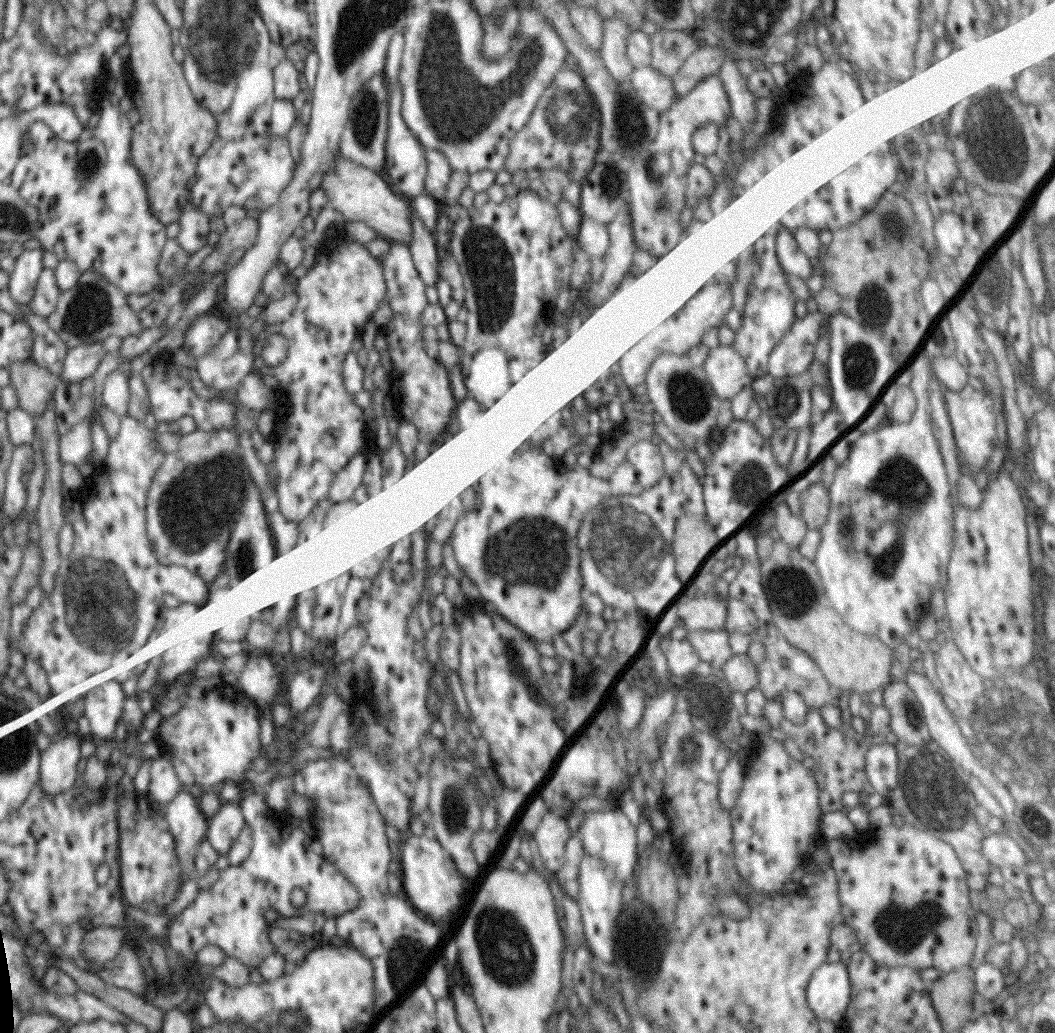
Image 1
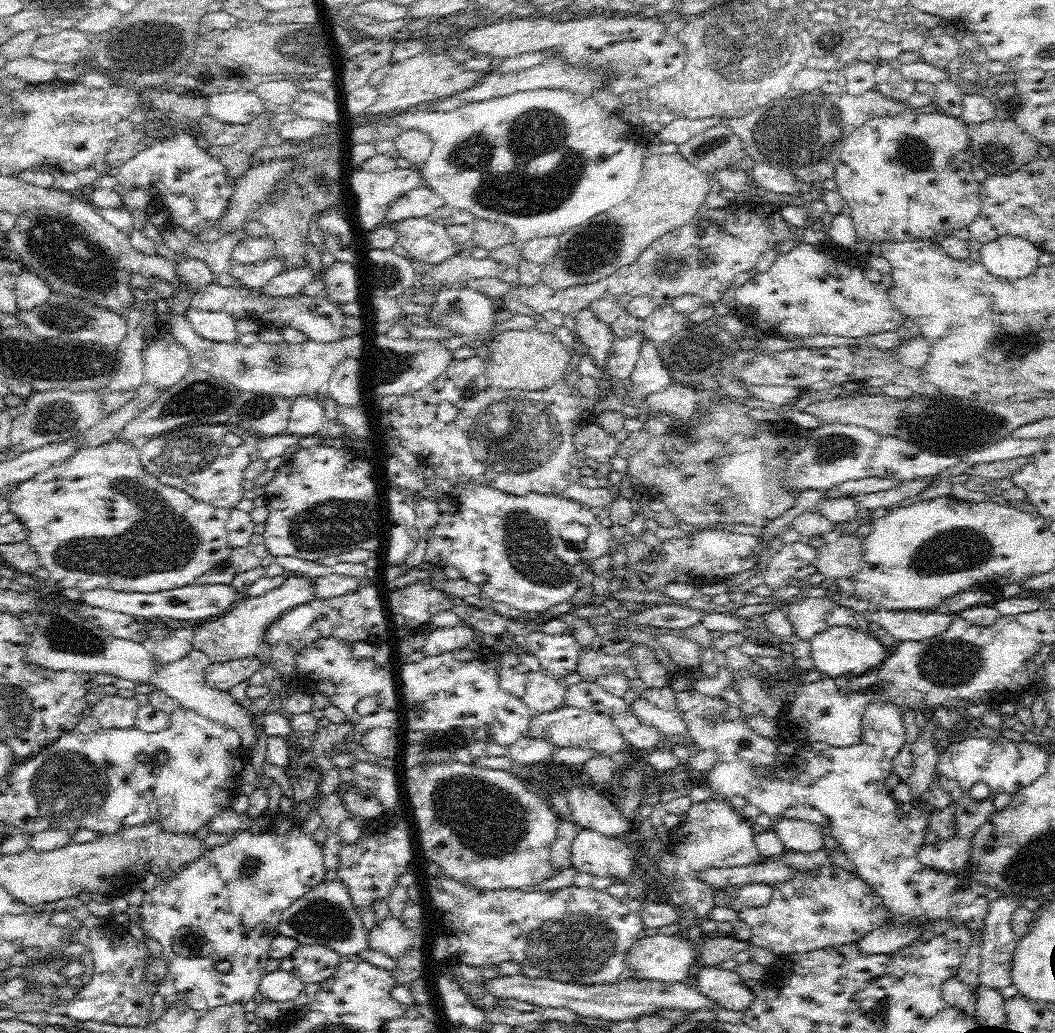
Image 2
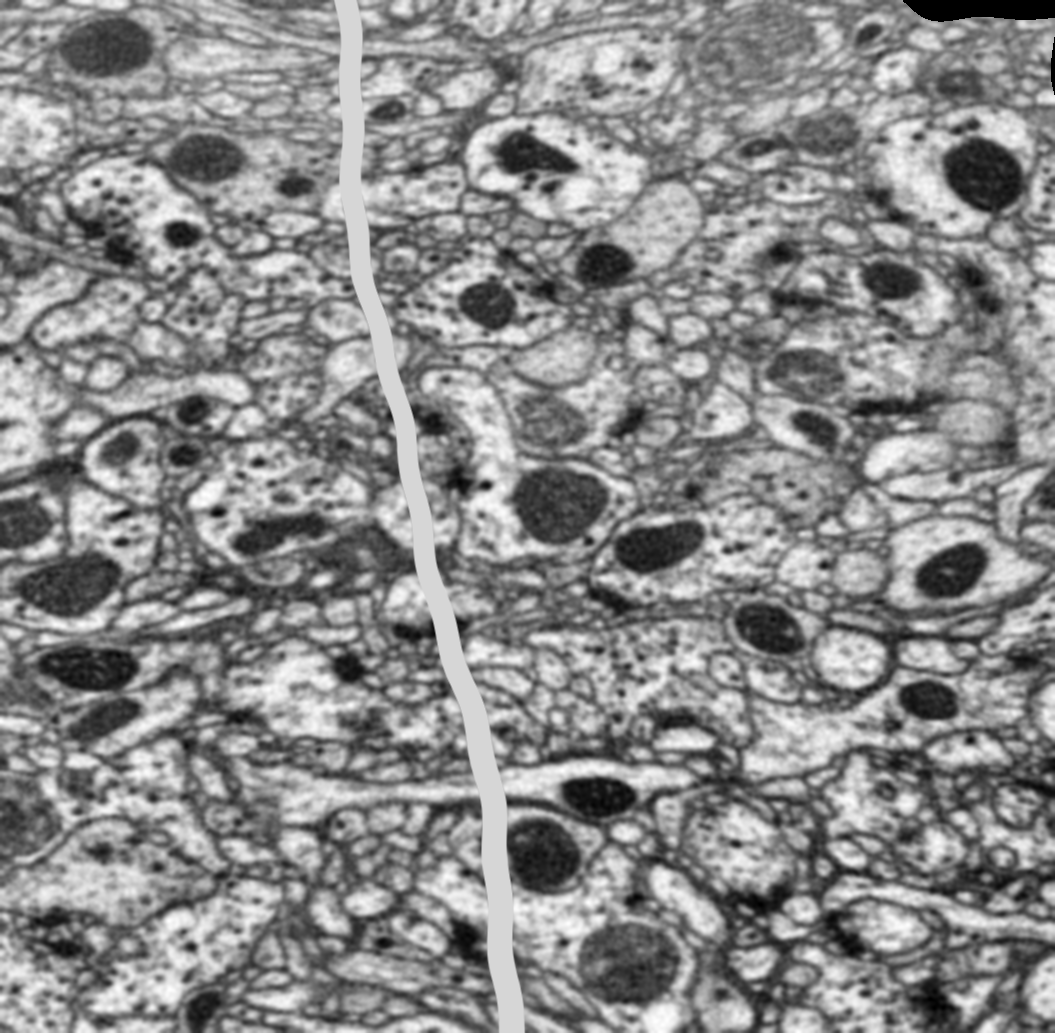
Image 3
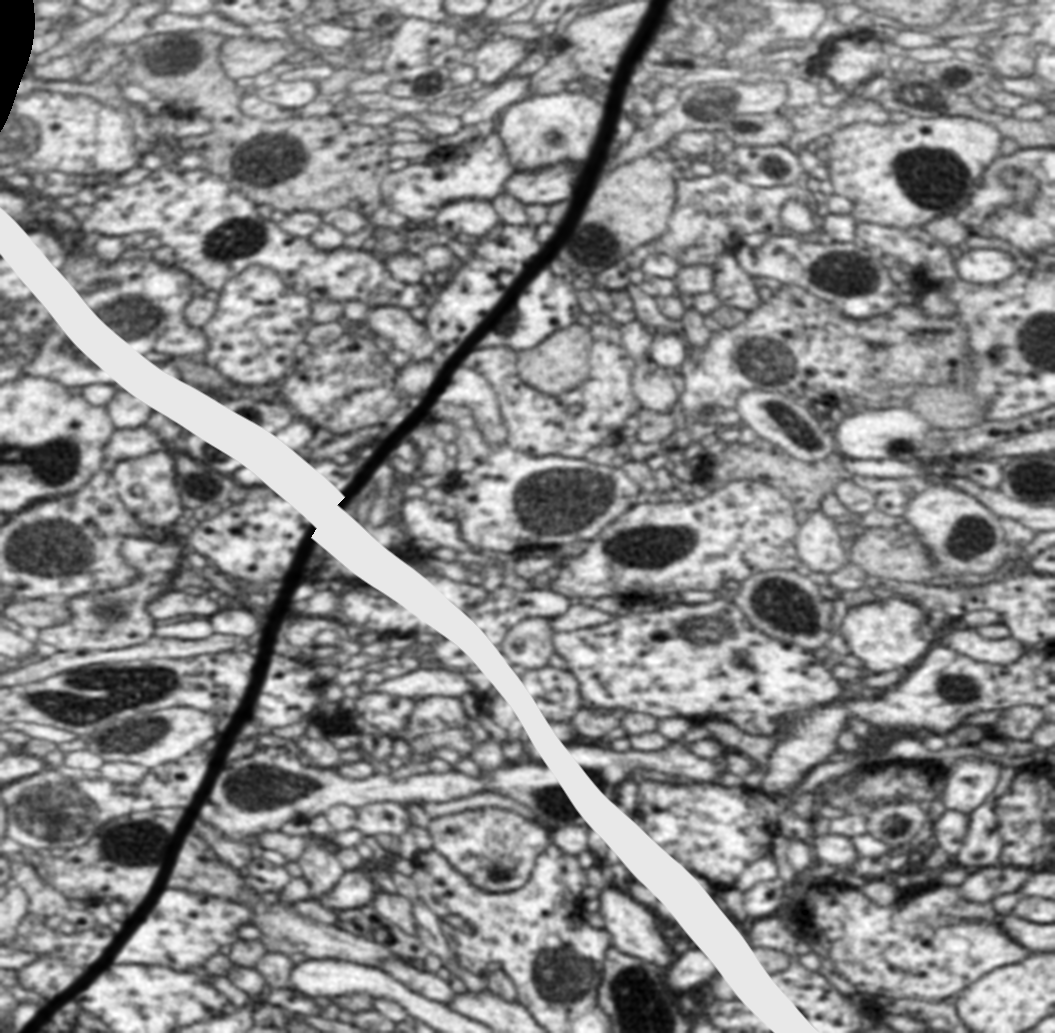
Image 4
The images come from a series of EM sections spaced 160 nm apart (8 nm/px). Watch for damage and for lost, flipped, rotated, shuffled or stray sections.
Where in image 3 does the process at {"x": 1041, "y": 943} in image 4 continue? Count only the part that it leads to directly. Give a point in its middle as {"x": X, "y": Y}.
{"x": 968, "y": 924}

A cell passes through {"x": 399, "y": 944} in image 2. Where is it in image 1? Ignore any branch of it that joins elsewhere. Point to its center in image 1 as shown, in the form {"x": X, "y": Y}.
{"x": 80, "y": 363}

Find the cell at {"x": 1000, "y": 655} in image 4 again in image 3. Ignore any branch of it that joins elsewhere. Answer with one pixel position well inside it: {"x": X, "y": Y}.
{"x": 932, "y": 655}

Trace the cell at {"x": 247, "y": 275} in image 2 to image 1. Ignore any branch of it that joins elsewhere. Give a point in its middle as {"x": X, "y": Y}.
{"x": 792, "y": 261}

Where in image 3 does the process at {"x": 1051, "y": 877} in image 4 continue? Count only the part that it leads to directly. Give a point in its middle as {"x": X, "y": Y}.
{"x": 1053, "y": 894}

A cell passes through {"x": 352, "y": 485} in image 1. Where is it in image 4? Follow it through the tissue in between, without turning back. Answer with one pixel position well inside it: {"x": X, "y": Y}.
{"x": 428, "y": 681}

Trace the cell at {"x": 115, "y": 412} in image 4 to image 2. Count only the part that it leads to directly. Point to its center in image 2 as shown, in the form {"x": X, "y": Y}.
{"x": 166, "y": 363}

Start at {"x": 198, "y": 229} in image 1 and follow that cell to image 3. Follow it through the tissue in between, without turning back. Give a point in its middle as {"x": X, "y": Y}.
{"x": 239, "y": 851}

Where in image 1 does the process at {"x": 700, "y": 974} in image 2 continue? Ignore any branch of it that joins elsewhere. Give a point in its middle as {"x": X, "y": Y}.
{"x": 56, "y": 774}

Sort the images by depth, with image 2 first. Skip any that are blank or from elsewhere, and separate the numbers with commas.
2, 1, 3, 4

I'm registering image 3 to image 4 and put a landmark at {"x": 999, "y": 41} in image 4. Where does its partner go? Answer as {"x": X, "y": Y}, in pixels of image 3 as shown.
{"x": 1035, "y": 32}

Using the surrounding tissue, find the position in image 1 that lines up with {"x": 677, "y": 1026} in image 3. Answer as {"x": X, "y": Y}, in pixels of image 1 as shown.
{"x": 41, "y": 655}

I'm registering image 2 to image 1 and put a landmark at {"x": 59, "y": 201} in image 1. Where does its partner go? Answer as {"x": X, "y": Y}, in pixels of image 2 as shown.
{"x": 221, "y": 962}

